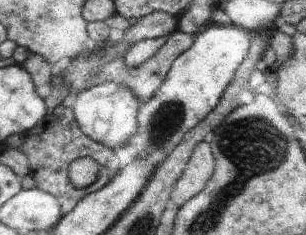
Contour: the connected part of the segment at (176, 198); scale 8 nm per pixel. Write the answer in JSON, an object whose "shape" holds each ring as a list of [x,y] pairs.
{"shape":[[[201,142],[193,150],[189,157],[189,164],[185,166],[179,180],[176,180],[173,192],[170,196],[170,205],[181,208],[190,198],[195,198],[199,190],[205,188],[207,180],[211,178],[215,166],[213,166],[213,152],[209,148],[210,143]]]}

